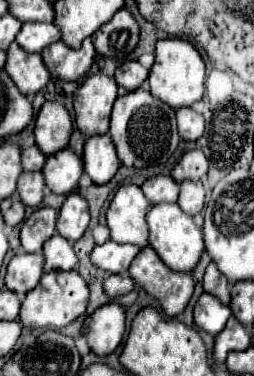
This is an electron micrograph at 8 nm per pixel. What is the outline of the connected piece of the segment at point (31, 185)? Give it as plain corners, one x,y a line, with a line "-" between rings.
22,173
18,179
18,193
24,205
38,207
44,195
44,177
40,173

